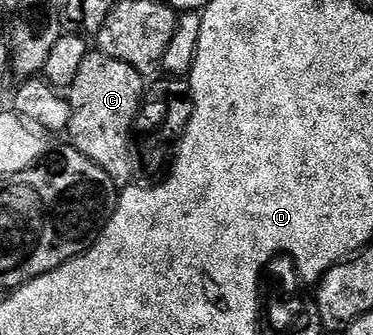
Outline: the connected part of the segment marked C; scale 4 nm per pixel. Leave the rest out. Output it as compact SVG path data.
M100 52L89 53L79 68L79 76L75 76L73 85L67 90L71 104L68 141L83 152L83 156L95 160L118 188L135 182L129 139L133 137L133 125L146 94L147 82L142 74L135 72L131 64L123 64L123 60L115 60Z

